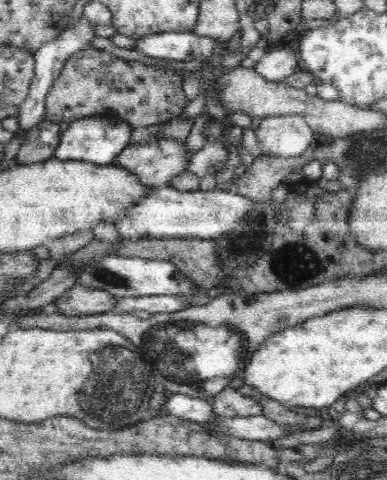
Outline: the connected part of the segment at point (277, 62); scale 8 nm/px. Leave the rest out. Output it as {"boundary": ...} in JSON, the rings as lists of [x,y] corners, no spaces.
{"boundary":[[[285,44],[276,51],[266,52],[254,70],[267,81],[278,82],[299,69],[299,53],[294,44]]]}

